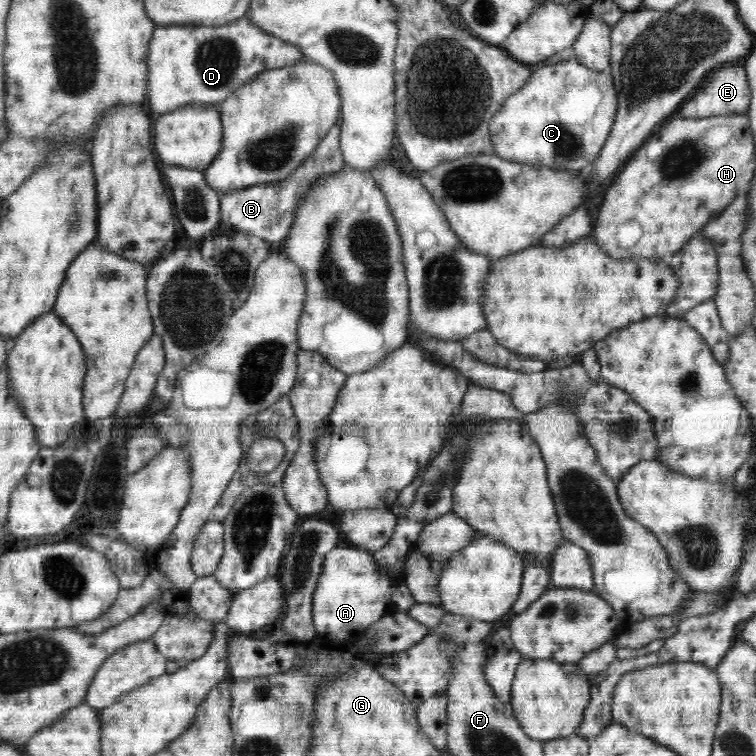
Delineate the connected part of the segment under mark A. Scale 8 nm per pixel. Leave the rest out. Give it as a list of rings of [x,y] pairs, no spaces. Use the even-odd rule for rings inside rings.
[[[349,545],[337,546],[324,560],[313,598],[313,625],[319,635],[331,640],[354,639],[392,609],[393,589],[392,580],[378,567],[372,552]]]

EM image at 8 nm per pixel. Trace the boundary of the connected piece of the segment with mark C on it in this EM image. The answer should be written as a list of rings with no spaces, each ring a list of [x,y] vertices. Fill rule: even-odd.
[[[571,57],[556,64],[543,65],[536,69],[526,84],[510,95],[494,116],[488,128],[496,156],[515,163],[542,163],[554,169],[570,173],[580,171],[592,163],[610,134],[618,110],[618,93],[612,83],[610,72],[596,71]]]

